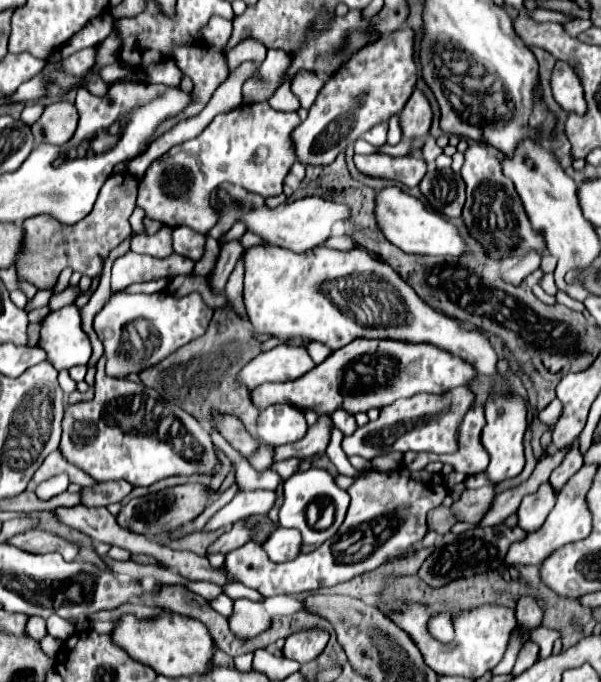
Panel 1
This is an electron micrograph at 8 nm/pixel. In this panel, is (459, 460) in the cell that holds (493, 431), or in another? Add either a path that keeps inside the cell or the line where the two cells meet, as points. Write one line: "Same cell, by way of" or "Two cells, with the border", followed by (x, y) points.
Two cells, with the border (483, 473), (487, 469), (489, 462), (488, 453), (485, 451), (480, 440), (486, 423), (484, 406)

